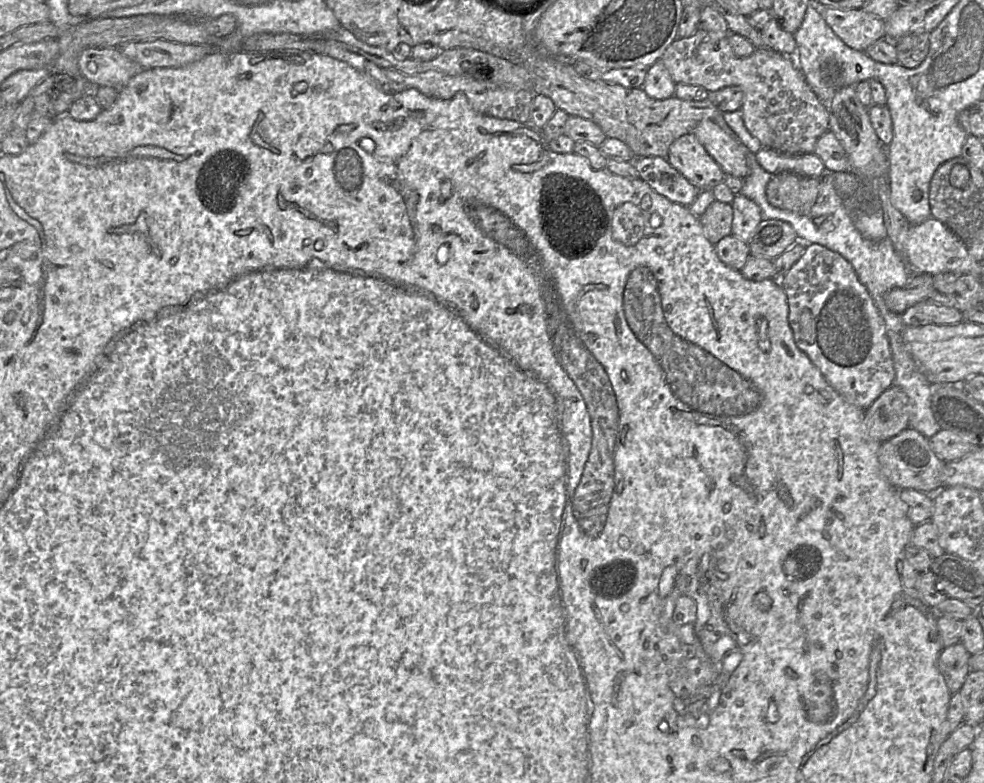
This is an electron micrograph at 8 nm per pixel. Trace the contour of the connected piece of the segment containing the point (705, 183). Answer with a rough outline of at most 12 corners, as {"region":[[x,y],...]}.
{"region":[[693,132],[670,145],[667,160],[699,190],[725,179]]}

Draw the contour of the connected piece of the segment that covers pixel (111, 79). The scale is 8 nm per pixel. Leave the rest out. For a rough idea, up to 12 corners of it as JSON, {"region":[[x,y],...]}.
{"region":[[86,48],[78,66],[90,87],[126,86],[146,70],[119,48]]}

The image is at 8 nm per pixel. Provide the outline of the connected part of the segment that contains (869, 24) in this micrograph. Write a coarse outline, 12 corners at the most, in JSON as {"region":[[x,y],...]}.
{"region":[[822,8],[833,32],[865,51],[885,20],[861,9]]}

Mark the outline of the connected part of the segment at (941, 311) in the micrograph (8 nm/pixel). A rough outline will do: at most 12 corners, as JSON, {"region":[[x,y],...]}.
{"region":[[930,300],[901,315],[905,326],[953,325],[959,310]]}

